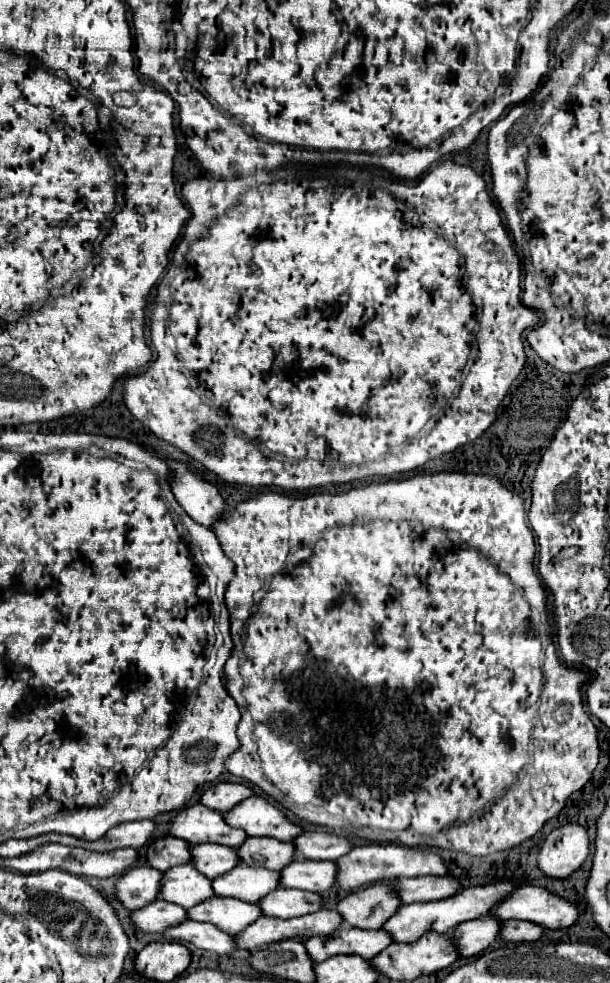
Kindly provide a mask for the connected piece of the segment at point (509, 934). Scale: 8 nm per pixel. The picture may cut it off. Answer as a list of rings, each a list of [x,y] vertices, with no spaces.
[[[508,920],[500,924],[498,938],[504,942],[536,942],[544,930],[540,926],[534,926],[534,922],[524,920]]]

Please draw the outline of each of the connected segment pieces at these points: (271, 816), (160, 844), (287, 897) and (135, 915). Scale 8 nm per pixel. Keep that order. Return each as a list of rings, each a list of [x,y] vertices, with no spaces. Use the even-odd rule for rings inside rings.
[[[250,796],[242,800],[238,806],[234,806],[234,810],[224,814],[224,820],[232,828],[244,830],[246,836],[270,836],[288,842],[290,838],[302,832],[296,824],[292,824],[286,818],[286,814],[280,808],[272,806],[260,796]]]
[[[164,836],[158,840],[152,840],[146,848],[146,862],[150,868],[156,868],[160,872],[190,862],[190,844],[186,844],[180,838]]]
[[[286,888],[272,890],[270,894],[266,894],[266,898],[262,898],[262,902],[258,902],[264,916],[282,920],[316,912],[322,908],[322,904],[324,904],[322,898],[314,892],[286,890]]]
[[[154,900],[148,906],[144,906],[142,910],[134,910],[130,914],[130,922],[134,924],[136,930],[142,932],[164,932],[170,926],[176,926],[180,922],[184,922],[186,910],[182,906],[174,906],[170,902],[164,900]]]

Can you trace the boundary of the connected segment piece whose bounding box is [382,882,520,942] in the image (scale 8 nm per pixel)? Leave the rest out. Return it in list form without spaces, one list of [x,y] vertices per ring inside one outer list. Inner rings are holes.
[[[494,882],[494,884],[486,884],[486,886],[464,888],[464,890],[456,892],[454,896],[438,900],[438,902],[416,902],[410,906],[402,906],[396,914],[392,914],[386,920],[386,926],[382,926],[382,930],[386,930],[390,934],[390,938],[394,938],[394,942],[416,942],[426,932],[446,934],[448,930],[456,928],[458,924],[462,924],[466,920],[474,920],[474,918],[488,914],[490,908],[494,908],[518,884],[520,882]]]

